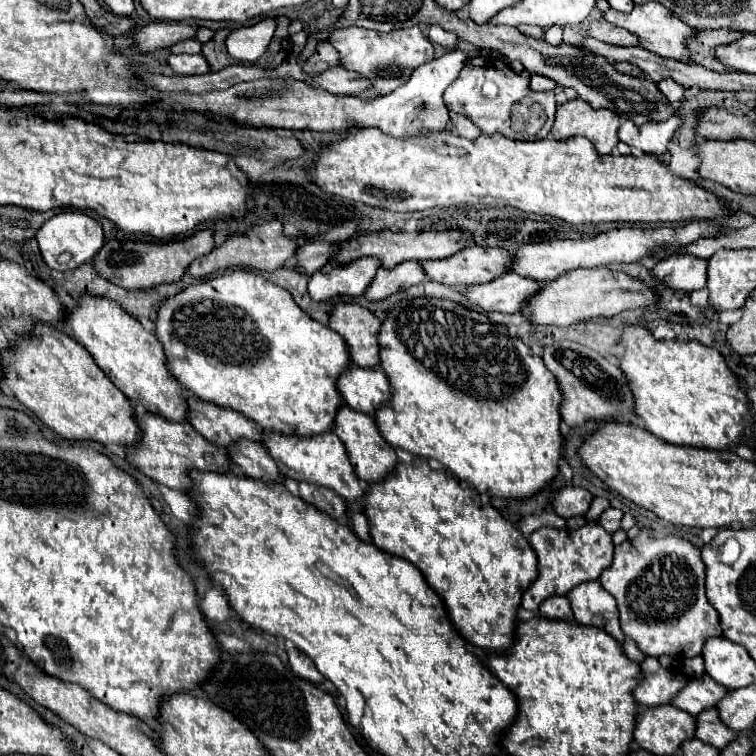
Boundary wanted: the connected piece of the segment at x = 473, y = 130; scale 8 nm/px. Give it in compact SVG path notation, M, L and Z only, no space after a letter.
M449 110L449 116L451 116L451 124L455 126L455 132L459 136L465 136L469 140L475 140L481 136L481 130L471 120L467 120L465 116L459 116L457 112L451 112L451 110Z

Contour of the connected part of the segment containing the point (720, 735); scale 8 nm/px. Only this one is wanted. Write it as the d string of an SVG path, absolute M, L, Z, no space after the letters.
M707 708L703 710L697 718L695 718L695 738L713 744L715 748L725 748L731 740L735 740L739 734L729 730L721 720L719 720L719 712L715 708Z

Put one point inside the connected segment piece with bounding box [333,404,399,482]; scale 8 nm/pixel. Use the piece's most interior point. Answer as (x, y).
(372, 458)

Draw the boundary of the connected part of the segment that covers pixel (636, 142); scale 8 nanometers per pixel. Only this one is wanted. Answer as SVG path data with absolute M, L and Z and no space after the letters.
M675 112L665 122L647 122L641 126L623 122L619 128L619 140L629 146L635 146L647 154L661 156L667 150L667 144L675 138L675 132L679 126L681 126L679 112Z

